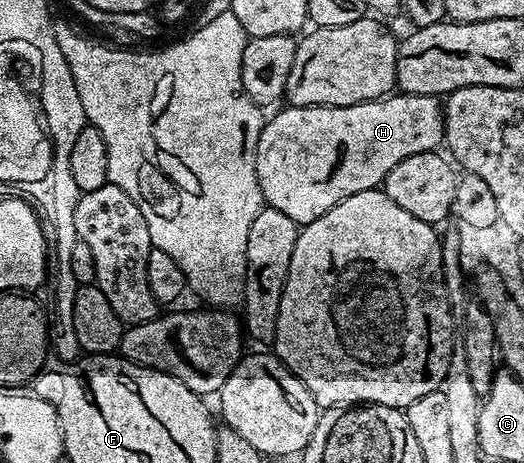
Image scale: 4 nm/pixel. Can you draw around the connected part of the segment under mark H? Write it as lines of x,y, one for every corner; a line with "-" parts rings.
394,92
375,102
351,106
287,105
285,109
262,127
254,153
256,180
260,184
263,203
284,212
284,216
299,224
324,216
324,212
348,200
348,196
356,196
356,192
379,189
388,172
392,172
400,160
420,152
437,151
446,136
444,106
433,94

